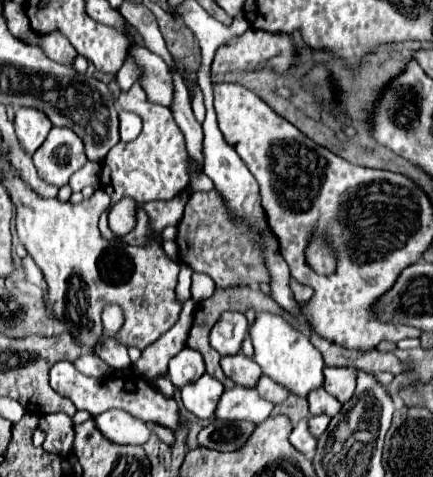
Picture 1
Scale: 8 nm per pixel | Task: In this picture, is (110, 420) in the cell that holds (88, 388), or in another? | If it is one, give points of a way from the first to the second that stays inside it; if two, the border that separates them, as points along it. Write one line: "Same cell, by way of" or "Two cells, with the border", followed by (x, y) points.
Two cells, with the border (94, 418), (105, 411), (118, 409), (126, 411), (129, 415), (146, 422)

